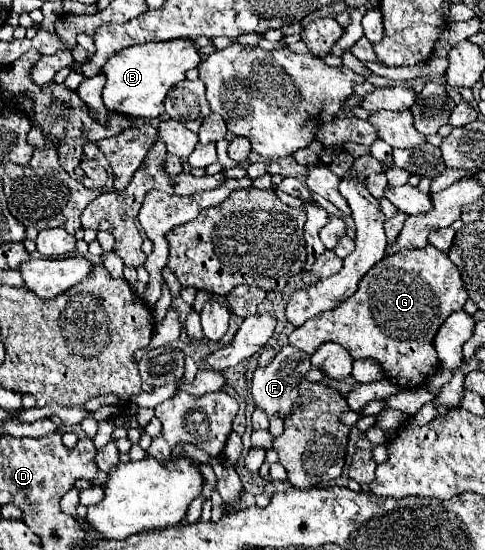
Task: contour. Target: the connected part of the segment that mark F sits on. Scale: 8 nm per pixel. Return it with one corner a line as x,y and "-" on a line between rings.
284,345
268,367
258,367
254,371
254,381
252,381
252,397
254,397
256,407
264,409
268,417
272,417
276,413
288,415
300,403
298,383
302,381
302,377
310,369
310,361
308,359
310,359
310,355
302,353
298,347

